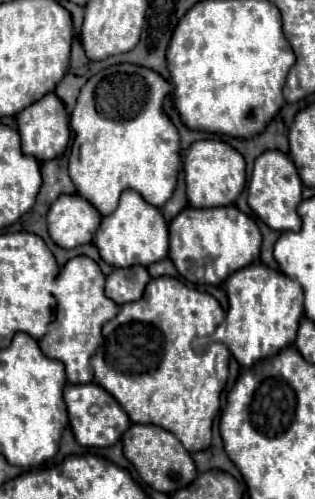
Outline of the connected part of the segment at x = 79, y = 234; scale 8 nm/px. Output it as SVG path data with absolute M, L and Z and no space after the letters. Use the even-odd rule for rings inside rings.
M60 195L48 211L48 233L62 249L92 243L100 213L80 195Z

